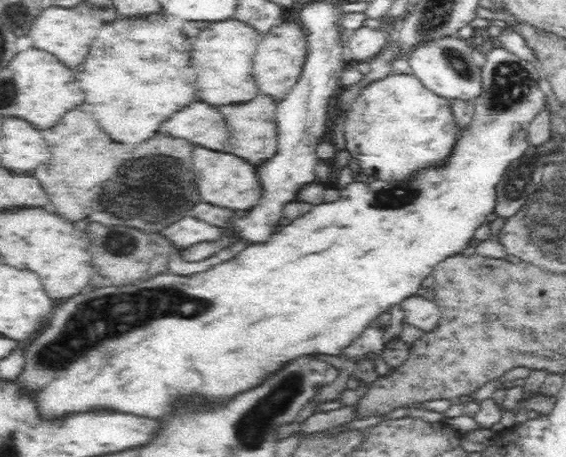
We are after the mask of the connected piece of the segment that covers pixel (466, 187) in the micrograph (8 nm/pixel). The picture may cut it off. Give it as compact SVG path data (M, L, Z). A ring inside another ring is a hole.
M498 43L493 44L491 49L485 49L486 62L481 68L482 91L473 99L474 114L469 123L460 129L457 139L453 144L451 155L447 155L437 165L419 167L413 171L411 177L394 178L395 181L353 181L341 188L339 201L323 203L317 207L311 207L311 212L295 219L291 225L281 229L281 233L275 233L267 243L247 245L243 251L223 261L208 271L193 273L191 275L159 274L154 278L136 281L123 286L111 285L107 288L97 289L85 295L77 295L67 299L63 305L59 305L49 321L49 327L41 331L39 339L33 339L33 343L27 347L27 369L19 377L19 381L29 381L29 385L43 388L41 404L47 414L73 413L77 409L93 409L93 405L109 405L109 409L121 409L123 413L137 413L141 417L161 417L165 413L165 405L169 405L169 399L177 394L203 393L208 397L229 397L233 393L241 393L247 390L271 370L277 369L282 362L291 361L299 356L319 354L326 356L341 356L353 342L360 340L365 329L373 327L374 321L383 313L387 313L391 307L400 305L407 297L422 293L425 277L432 275L441 265L449 260L449 257L457 257L462 254L475 231L482 225L489 224L492 218L497 216L497 205L501 202L498 185L503 181L503 176L512 161L525 155L530 146L528 127L533 118L544 111L546 107L545 93L539 88L542 74L539 66L531 61L526 61L509 52Z

